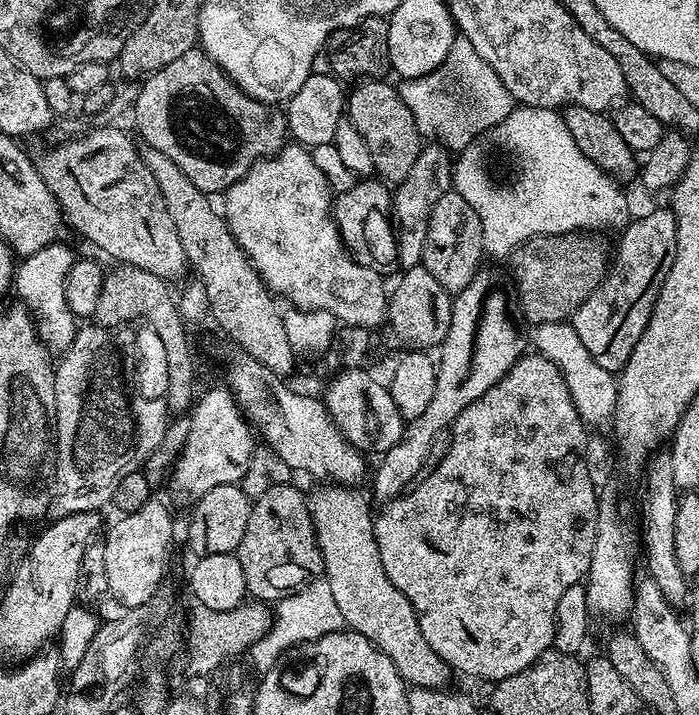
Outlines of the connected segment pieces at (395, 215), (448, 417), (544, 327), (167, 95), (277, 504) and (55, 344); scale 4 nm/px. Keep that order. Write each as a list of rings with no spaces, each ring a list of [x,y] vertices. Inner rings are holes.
[[[428,142],[421,147],[410,174],[392,192],[392,229],[396,232],[396,259],[401,269],[412,268],[422,261],[422,250],[426,246],[426,226],[434,202],[442,194],[453,191],[453,157],[449,151],[436,142]]]
[[[487,270],[477,272],[470,286],[455,293],[450,328],[446,330],[446,338],[438,345],[438,352],[440,360],[438,356],[434,398],[430,398],[429,405],[426,410],[422,410],[422,414],[418,414],[418,418],[405,423],[399,442],[379,457],[380,465],[372,476],[373,501],[387,502],[405,495],[417,477],[425,471],[434,438],[445,435],[458,414],[482,398],[482,394],[489,392],[516,365],[516,361],[525,355],[525,337],[523,340],[516,333],[516,324],[508,313],[508,300],[496,289],[494,273]]]
[[[559,320],[558,322],[537,324],[531,331],[531,347],[533,344],[533,346],[536,347],[533,349],[535,349],[539,355],[545,356],[550,362],[554,362],[554,366],[558,366],[558,370],[570,390],[570,398],[574,402],[578,414],[583,418],[585,425],[592,430],[602,427],[603,424],[605,424],[605,426],[611,425],[612,418],[616,415],[617,377],[613,375],[613,373],[602,370],[602,366],[598,366],[598,362],[594,362],[594,358],[590,358],[590,350],[586,350],[586,346],[582,346],[582,338],[578,338],[578,330],[574,330],[574,326],[571,322]]]
[[[199,46],[174,58],[170,66],[162,66],[162,70],[147,77],[140,86],[140,92],[138,88],[134,96],[136,128],[141,136],[139,139],[144,139],[143,143],[147,147],[166,154],[166,158],[170,158],[170,162],[174,162],[174,166],[178,166],[178,170],[182,170],[182,174],[186,174],[186,178],[190,178],[190,182],[194,182],[194,186],[203,192],[223,193],[244,177],[259,160],[279,152],[285,143],[285,117],[276,113],[279,111],[270,111],[269,105],[245,94]]]
[[[295,483],[282,486],[270,486],[266,494],[252,500],[250,522],[246,522],[246,534],[236,548],[238,562],[242,562],[242,575],[246,578],[248,596],[260,602],[275,602],[299,588],[304,588],[312,580],[321,579],[324,571],[324,559],[318,546],[312,514],[308,509],[308,496],[296,489]]]
[[[57,242],[23,257],[17,263],[14,273],[14,292],[21,296],[17,297],[31,312],[36,322],[36,332],[39,333],[41,340],[52,350],[69,348],[78,331],[77,317],[73,316],[70,306],[66,306],[66,274],[73,259],[74,253],[64,245],[64,242]]]

